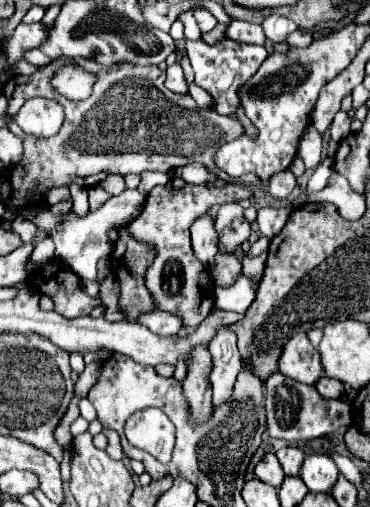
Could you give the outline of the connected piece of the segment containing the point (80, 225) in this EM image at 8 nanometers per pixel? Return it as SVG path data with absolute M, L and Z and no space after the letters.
M124 190L120 196L108 198L98 210L88 212L86 216L78 216L72 210L66 214L52 214L50 206L34 206L34 208L24 208L20 214L22 218L34 222L48 238L52 238L56 250L54 250L54 258L64 262L74 274L78 274L82 280L94 280L96 282L96 264L104 254L112 254L112 246L114 242L110 240L108 232L110 230L120 230L126 224L130 224L132 220L136 220L136 216L140 214L140 208L144 206L146 196L140 194L138 190Z

